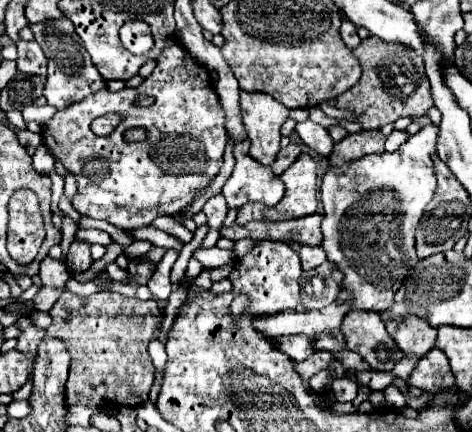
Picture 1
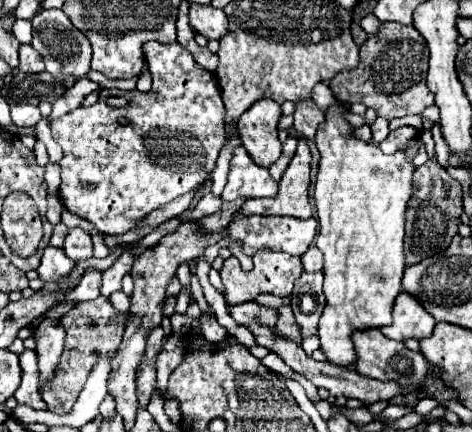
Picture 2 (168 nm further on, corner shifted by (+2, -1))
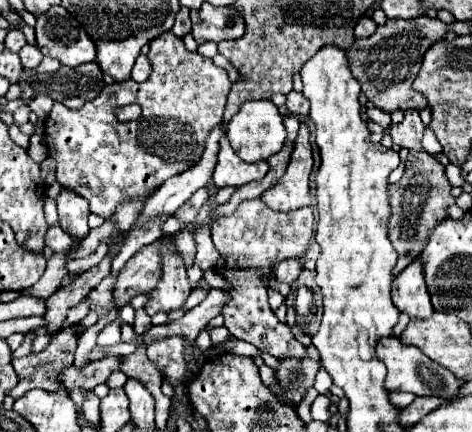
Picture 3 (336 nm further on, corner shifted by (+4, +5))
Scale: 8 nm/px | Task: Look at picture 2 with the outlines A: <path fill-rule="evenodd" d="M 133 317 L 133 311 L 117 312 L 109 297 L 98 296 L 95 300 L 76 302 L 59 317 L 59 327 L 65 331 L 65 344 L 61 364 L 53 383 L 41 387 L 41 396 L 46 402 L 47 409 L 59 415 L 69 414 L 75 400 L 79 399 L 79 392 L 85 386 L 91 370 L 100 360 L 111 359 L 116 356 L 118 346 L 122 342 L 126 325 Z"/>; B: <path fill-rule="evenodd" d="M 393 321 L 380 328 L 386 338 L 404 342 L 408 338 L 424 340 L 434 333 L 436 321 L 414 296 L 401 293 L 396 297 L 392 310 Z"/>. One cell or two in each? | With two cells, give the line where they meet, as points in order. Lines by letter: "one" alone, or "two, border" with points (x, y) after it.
A: one
B: one

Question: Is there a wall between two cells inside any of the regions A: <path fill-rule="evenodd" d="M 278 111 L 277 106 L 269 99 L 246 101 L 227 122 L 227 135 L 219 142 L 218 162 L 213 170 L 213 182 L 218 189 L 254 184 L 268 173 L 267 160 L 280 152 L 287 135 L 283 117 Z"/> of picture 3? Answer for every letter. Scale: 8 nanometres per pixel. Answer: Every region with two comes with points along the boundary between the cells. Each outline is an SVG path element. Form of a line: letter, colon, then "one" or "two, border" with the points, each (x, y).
A: two, border (227, 135), (229, 144), (242, 159), (249, 162), (266, 161)

